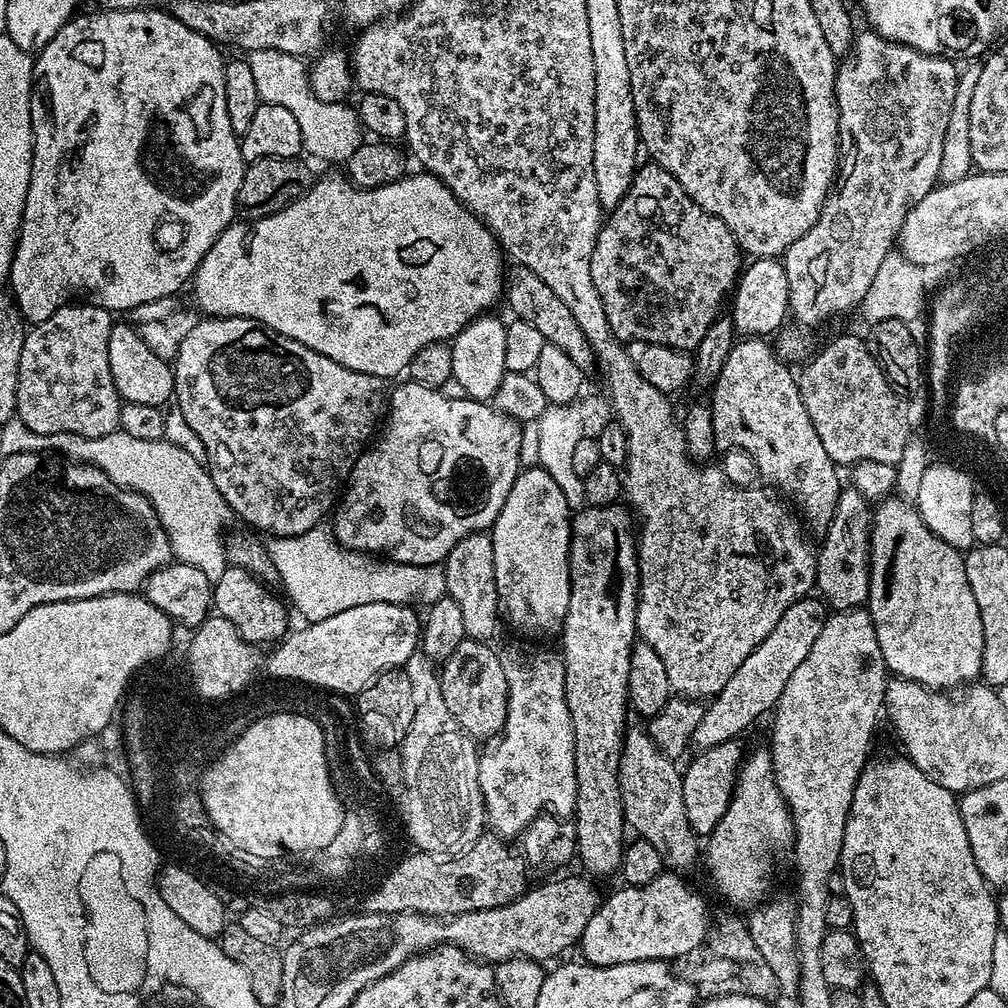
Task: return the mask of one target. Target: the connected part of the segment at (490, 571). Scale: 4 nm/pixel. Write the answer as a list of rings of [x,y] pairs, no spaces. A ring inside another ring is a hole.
[[[482,531],[462,538],[462,542],[458,542],[454,550],[450,550],[442,565],[446,580],[445,590],[462,610],[467,639],[491,641],[491,636],[496,632],[496,620],[501,619],[498,586],[494,582],[494,546],[491,535]]]

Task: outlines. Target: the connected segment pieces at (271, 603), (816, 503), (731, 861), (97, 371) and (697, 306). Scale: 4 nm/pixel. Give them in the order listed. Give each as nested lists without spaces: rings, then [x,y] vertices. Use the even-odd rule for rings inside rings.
[[[228,566],[212,585],[212,606],[215,615],[229,620],[246,643],[272,646],[283,640],[290,631],[289,605],[279,596],[280,601],[272,591],[260,577],[250,575],[245,568]]]
[[[744,338],[730,350],[722,370],[716,376],[715,384],[710,389],[714,438],[723,447],[725,444],[728,448],[736,447],[748,452],[749,458],[756,463],[761,478],[769,480],[764,482],[773,489],[781,488],[776,490],[785,497],[792,496],[791,503],[798,509],[803,523],[809,529],[812,527],[823,530],[834,518],[834,510],[838,506],[838,498],[842,491],[840,476],[836,473],[838,465],[831,460],[829,454],[826,454],[826,449],[822,446],[817,431],[814,430],[814,423],[807,413],[806,406],[803,405],[802,394],[799,393],[797,377],[794,372],[792,376],[791,370],[788,369],[791,367],[777,355],[773,345],[768,343],[769,341],[764,338]]]
[[[767,747],[756,748],[753,752],[751,749],[747,753],[739,776],[736,777],[736,791],[732,793],[730,806],[726,814],[722,814],[722,822],[718,822],[711,836],[707,837],[706,847],[702,852],[702,864],[712,868],[712,880],[716,883],[717,890],[734,907],[748,910],[753,907],[754,902],[761,899],[759,896],[772,884],[772,852],[778,851],[779,848],[791,849],[793,839],[792,815],[776,785],[776,774],[772,769],[772,753]]]
[[[73,302],[25,331],[15,415],[30,430],[49,438],[55,437],[55,432],[69,432],[91,441],[119,429],[122,401],[110,374],[108,353],[113,323],[113,313],[107,308]]]
[[[655,162],[647,163],[641,163],[637,167],[636,174],[632,177],[630,190],[624,195],[622,202],[618,202],[618,206],[607,213],[606,219],[601,223],[600,233],[596,236],[594,254],[590,258],[590,278],[594,278],[594,286],[598,290],[602,310],[606,310],[606,322],[610,326],[610,330],[616,335],[617,340],[621,342],[636,340],[637,345],[657,344],[691,353],[702,342],[706,330],[710,330],[710,326],[717,316],[721,315],[723,308],[720,307],[723,304],[725,307],[726,297],[735,289],[737,279],[742,271],[742,263],[740,264],[742,249],[736,242],[736,235],[717,216],[704,212],[702,206],[694,203],[690,194],[686,194],[686,190],[682,190],[682,186],[665,168],[660,167]]]

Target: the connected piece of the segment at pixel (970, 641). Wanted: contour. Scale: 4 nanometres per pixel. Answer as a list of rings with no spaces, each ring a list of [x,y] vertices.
[[[899,498],[882,499],[875,505],[872,513],[872,543],[869,544],[868,549],[870,550],[870,562],[868,563],[870,594],[866,607],[874,622],[874,634],[878,638],[878,646],[882,646],[882,658],[889,673],[893,677],[913,680],[922,686],[937,690],[956,690],[969,682],[975,681],[981,675],[984,635],[982,634],[982,614],[978,614],[978,602],[974,602],[974,590],[970,590],[970,578],[966,578],[965,553],[959,548],[942,542],[942,538],[938,538],[938,534],[934,534],[930,530],[930,526],[926,526],[926,522],[922,522],[922,518],[915,507]]]

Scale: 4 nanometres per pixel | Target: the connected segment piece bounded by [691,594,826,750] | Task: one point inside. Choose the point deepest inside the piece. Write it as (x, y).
(753, 691)

